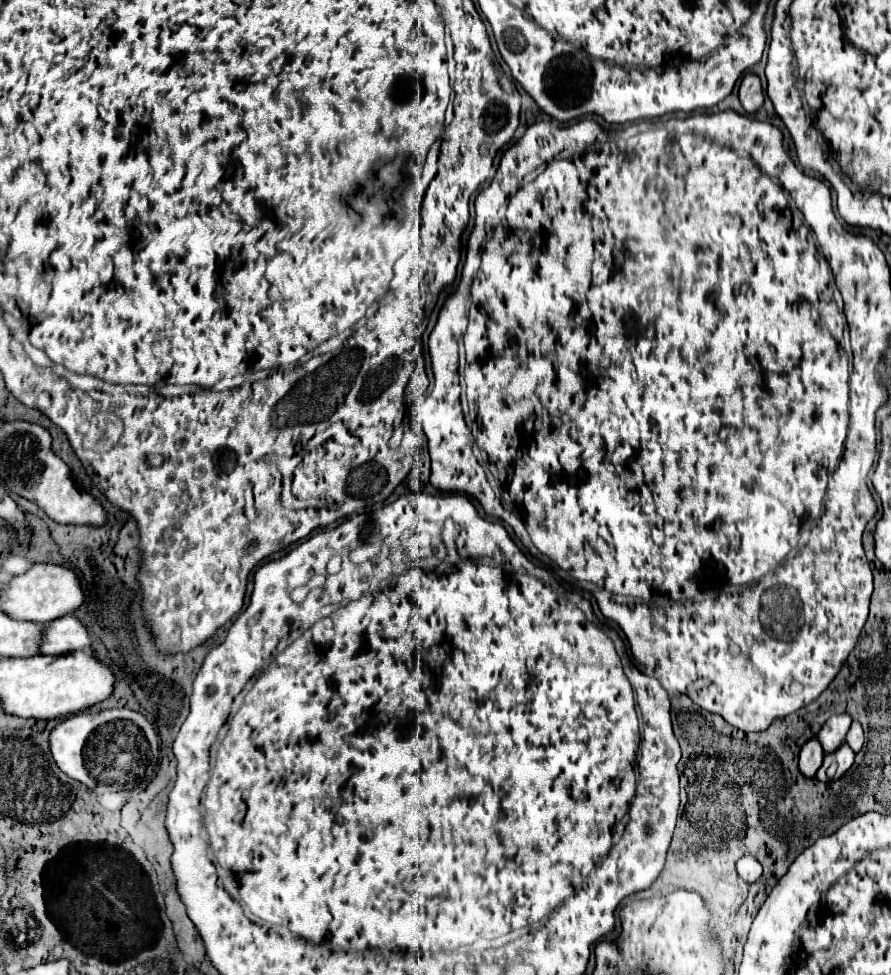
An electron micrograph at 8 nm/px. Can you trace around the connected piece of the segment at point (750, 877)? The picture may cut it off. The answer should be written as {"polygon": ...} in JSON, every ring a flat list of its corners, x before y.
{"polygon":[[744,855,744,857,740,857,740,859,736,861,736,871,738,871,738,875,740,875,744,881,748,881,748,883,756,881,756,879,762,875,760,863,758,863,754,857,750,857,750,855]]}

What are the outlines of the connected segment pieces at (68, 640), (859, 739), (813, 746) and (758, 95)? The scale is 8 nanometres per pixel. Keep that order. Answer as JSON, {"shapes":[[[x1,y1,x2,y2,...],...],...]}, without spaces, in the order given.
{"shapes":[[[74,615,60,617,46,627,40,651,44,655,66,655,72,651,92,649,92,639,86,625]],[[852,721,852,727,846,735,846,743,852,747,852,751,856,751,856,753,860,751,860,747,864,743,864,733,862,733,862,725,858,721]],[[816,737,806,741,800,751,800,771,806,777,814,777,822,765,822,757,824,757,824,751,822,751,822,745,818,745]],[[746,73,742,77,738,97,746,113,756,113,760,109,760,105,764,103,764,93,762,93,762,83,754,73]]]}

